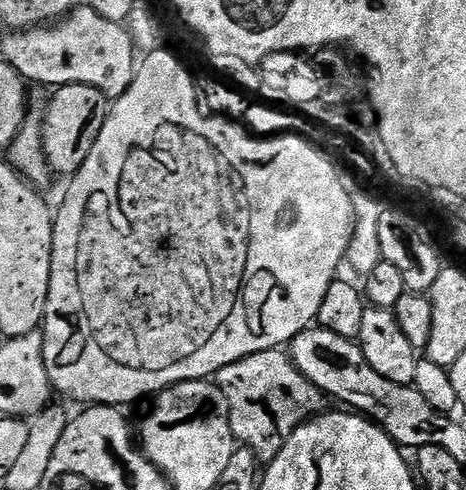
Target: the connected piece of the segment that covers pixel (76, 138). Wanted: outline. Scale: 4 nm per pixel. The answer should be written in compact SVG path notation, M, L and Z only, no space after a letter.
M61 85L54 90L51 102L43 109L43 154L52 174L73 175L89 159L97 135L109 112L108 98L97 87L88 85Z

